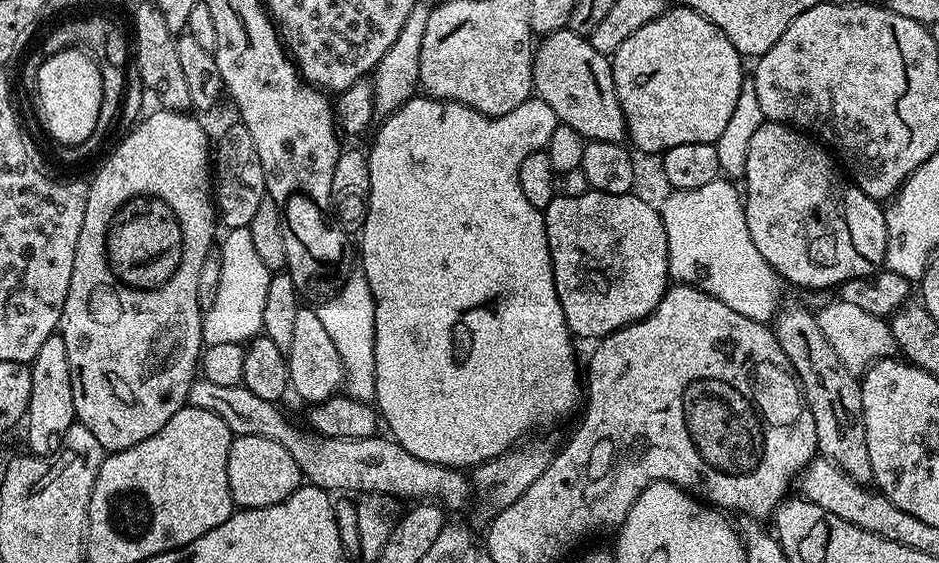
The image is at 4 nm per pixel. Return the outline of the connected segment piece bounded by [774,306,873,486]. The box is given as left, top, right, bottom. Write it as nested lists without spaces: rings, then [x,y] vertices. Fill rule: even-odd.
[[[800,308],[779,309],[774,320],[774,331],[780,348],[800,382],[800,391],[814,414],[816,446],[821,457],[836,464],[855,484],[873,483],[870,454],[864,433],[864,411],[860,397],[860,380],[839,361],[838,355],[819,328],[817,317]]]

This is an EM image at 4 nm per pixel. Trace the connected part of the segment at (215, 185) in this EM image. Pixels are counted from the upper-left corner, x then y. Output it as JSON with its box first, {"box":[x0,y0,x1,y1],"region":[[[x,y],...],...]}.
{"box":[212,122,267,230],"region":[[[233,122],[221,134],[220,141],[217,144],[215,141],[212,190],[219,223],[228,230],[236,227],[248,228],[258,205],[267,197],[266,178],[262,162],[258,158],[258,148],[254,146],[254,138],[250,138],[250,130],[246,130],[244,124]]]}

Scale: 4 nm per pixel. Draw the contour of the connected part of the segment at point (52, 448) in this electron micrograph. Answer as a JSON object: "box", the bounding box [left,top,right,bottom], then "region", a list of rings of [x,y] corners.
{"box":[26,334,77,456],"region":[[[53,334],[42,342],[38,354],[30,365],[30,406],[26,417],[28,424],[27,451],[34,456],[51,456],[59,453],[65,443],[70,426],[77,423],[74,410],[74,386],[70,382],[70,358],[66,358],[66,342]]]}

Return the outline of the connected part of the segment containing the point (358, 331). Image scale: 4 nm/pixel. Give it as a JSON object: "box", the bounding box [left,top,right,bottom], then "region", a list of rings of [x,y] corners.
{"box":[318,274,376,402],"region":[[[363,274],[351,276],[349,275],[336,291],[321,303],[324,305],[319,305],[318,311],[322,318],[322,326],[326,326],[326,334],[330,334],[330,339],[334,342],[334,350],[338,350],[342,358],[347,395],[355,400],[372,402],[376,399],[374,298]]]}

